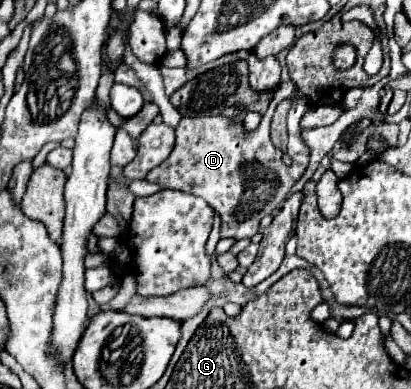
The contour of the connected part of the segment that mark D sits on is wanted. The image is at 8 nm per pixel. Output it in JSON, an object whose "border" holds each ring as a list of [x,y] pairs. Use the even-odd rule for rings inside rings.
{"border":[[[280,82],[278,92],[274,94],[268,112],[262,118],[262,124],[256,130],[246,130],[244,124],[236,124],[232,118],[226,116],[196,116],[196,118],[182,118],[178,128],[176,128],[176,146],[172,154],[150,174],[146,176],[148,182],[154,182],[162,188],[174,188],[174,190],[186,190],[196,196],[202,196],[222,218],[222,228],[220,228],[220,238],[250,238],[258,232],[260,220],[266,214],[272,214],[290,194],[290,188],[294,182],[304,174],[308,166],[308,148],[300,138],[300,118],[304,112],[310,108],[310,102],[298,94],[298,86],[292,82]],[[280,102],[290,102],[290,112],[288,112],[288,146],[284,150],[276,148],[270,138],[270,120],[274,110],[278,108]]]}

